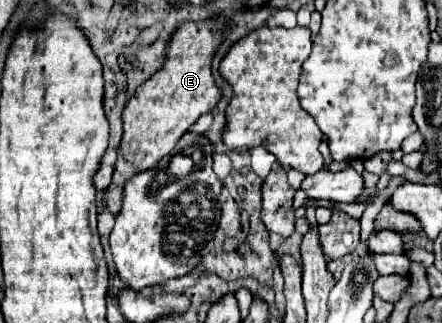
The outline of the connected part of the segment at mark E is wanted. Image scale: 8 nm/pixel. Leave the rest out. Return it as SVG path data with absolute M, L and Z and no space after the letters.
M214 16L200 22L178 24L178 30L174 30L166 48L164 66L150 80L138 86L136 94L128 100L122 112L124 134L118 148L114 178L104 200L104 204L110 208L112 214L120 212L124 198L124 184L134 176L134 172L156 166L158 158L170 154L176 142L182 138L182 134L204 112L212 110L222 98L222 92L212 76L212 58L222 40L228 36L230 28L232 28L230 20L222 16Z

